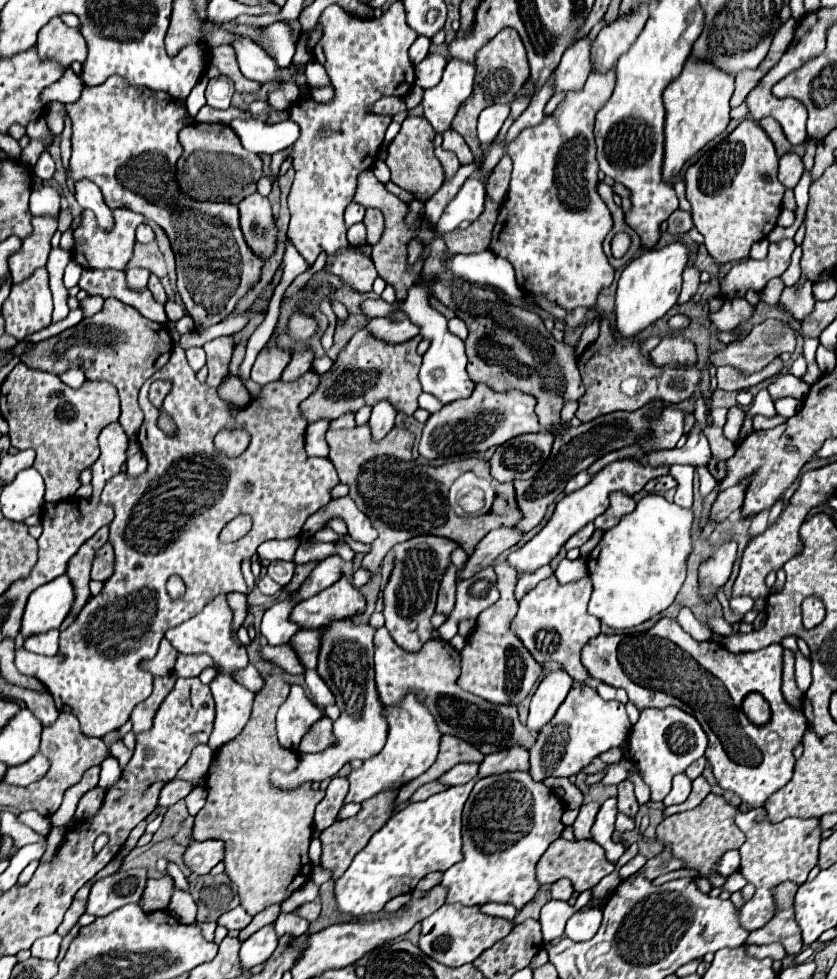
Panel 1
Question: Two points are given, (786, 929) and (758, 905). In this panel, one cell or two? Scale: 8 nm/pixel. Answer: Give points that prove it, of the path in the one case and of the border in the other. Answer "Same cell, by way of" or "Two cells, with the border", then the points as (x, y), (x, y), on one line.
Two cells, with the border (749, 932), (762, 928), (774, 916), (775, 901), (772, 895), (774, 887), (788, 881), (799, 885)

